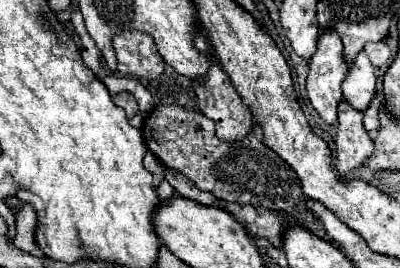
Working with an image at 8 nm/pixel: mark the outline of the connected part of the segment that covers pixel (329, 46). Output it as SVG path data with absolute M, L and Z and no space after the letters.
M327 30L319 36L317 42L317 52L313 54L313 58L309 60L309 76L307 76L307 94L311 100L311 106L317 110L317 114L327 122L327 124L335 124L337 120L337 106L343 100L343 92L341 92L341 84L345 80L349 72L347 62L343 60L343 46L341 46L341 38L337 34L333 34L333 30Z

